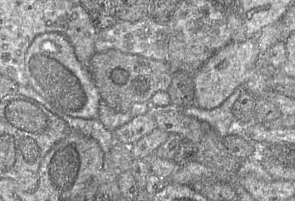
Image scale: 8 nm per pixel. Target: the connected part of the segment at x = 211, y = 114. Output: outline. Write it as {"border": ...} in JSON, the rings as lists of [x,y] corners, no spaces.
{"border":[[[236,88],[221,105],[213,109],[191,106],[181,107],[180,112],[186,116],[207,122],[221,138],[224,138],[236,132],[238,121],[232,112],[232,107],[242,92],[243,88]]]}

